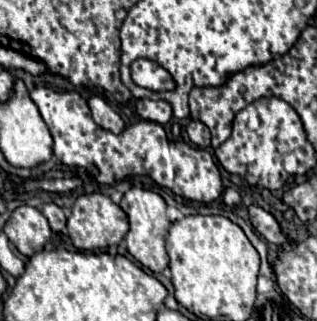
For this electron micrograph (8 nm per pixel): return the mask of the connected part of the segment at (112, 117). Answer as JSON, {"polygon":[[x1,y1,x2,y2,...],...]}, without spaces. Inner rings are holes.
{"polygon":[[90,97,88,103,90,103,90,109,92,109,94,121,96,121,100,127,104,127,104,129,108,129,108,131,112,131,112,133,124,131,124,127,126,127,124,121,120,119,120,115,118,115,104,99,100,99,100,97]]}

